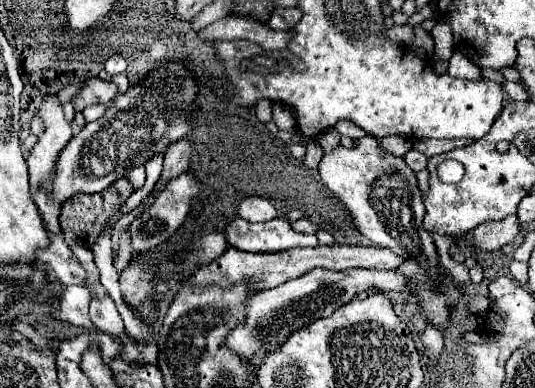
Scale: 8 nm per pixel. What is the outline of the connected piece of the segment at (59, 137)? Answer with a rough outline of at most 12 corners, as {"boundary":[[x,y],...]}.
{"boundary":[[56,94],[36,116],[44,132],[30,150],[30,190],[52,192],[56,160],[74,136]]}

